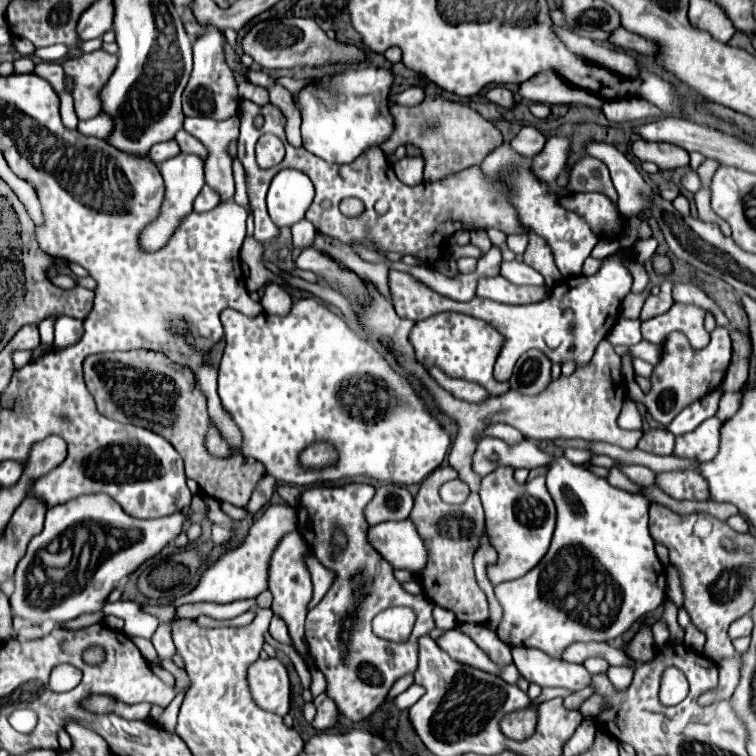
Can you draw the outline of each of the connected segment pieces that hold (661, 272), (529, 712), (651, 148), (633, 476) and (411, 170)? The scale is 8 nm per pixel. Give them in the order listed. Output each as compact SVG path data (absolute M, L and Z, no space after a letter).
M656 254L652 258L652 270L658 274L658 276L670 276L672 274L672 262L666 254Z
M522 708L506 714L500 720L500 728L502 728L502 734L512 740L526 740L534 734L536 722L538 722L536 708Z
M636 140L632 150L638 160L654 162L660 170L674 170L680 166L688 166L688 152L684 148L672 146L668 142L646 142Z
M624 466L622 472L638 486L652 486L654 484L654 472L644 466Z
M404 156L394 164L394 172L404 184L416 186L424 180L424 160L422 156Z

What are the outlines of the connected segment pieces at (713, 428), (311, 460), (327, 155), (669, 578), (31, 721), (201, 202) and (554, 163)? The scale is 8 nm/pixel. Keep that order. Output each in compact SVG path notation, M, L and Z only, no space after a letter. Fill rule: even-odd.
M712 416L696 430L676 436L676 446L672 456L696 460L698 464L714 460L720 448L720 426L722 422L716 416Z
M314 444L300 456L304 466L318 466L318 468L332 464L334 458L336 458L336 452L330 450L328 444Z
M358 64L356 68L348 68L340 76L322 78L316 86L308 86L298 94L298 100L302 104L302 140L304 148L312 154L320 156L326 162L334 164L348 164L352 162L360 152L364 152L368 146L376 144L380 146L390 134L392 134L392 116L388 112L388 94L392 86L392 72L384 68L376 68L372 64Z
M668 566L668 572L666 572L666 596L676 606L682 606L682 602L684 602L680 580L678 580L678 572L674 572L674 566Z
M16 710L10 716L10 725L18 732L30 733L37 723L37 714L33 710Z
M205 184L202 192L198 194L196 202L194 202L194 210L196 210L196 212L208 212L208 210L216 208L218 202L220 202L220 200L218 200L218 194L216 194L210 186Z
M550 138L540 154L536 154L530 162L532 174L544 182L544 184L554 184L556 176L564 170L566 160L570 152L570 140L568 138Z

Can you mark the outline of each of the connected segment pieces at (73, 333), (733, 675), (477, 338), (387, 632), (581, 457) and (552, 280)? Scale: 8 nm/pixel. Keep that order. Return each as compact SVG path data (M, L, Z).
M60 316L56 320L56 332L54 334L56 334L56 338L54 338L54 350L64 350L64 348L76 344L82 338L82 334L84 334L82 320Z
M732 656L732 658L726 658L718 664L720 668L720 682L718 682L718 688L710 690L710 692L704 692L700 698L698 698L698 704L700 706L710 706L718 700L728 700L736 686L738 686L738 668L740 668L740 662L738 662L738 656Z
M440 312L426 320L420 320L410 330L410 344L414 346L416 360L424 368L440 368L450 378L462 378L468 382L476 382L490 392L490 396L498 396L508 392L506 382L498 382L492 376L494 362L504 346L504 337L484 320L460 314L460 312Z
M408 608L384 610L372 622L374 634L380 638L386 638L390 642L408 640L412 626L414 626L414 612Z
M568 448L568 450L564 450L564 458L568 458L572 464L582 464L582 466L588 466L588 460L592 458L592 454L590 454L590 452L582 452L582 450Z
M530 232L528 238L530 238L530 242L528 242L528 248L524 252L524 262L528 266L532 266L534 270L538 270L546 280L546 288L552 290L552 286L562 280L562 274L558 272L558 268L554 264L552 250L544 238L536 236L536 232Z

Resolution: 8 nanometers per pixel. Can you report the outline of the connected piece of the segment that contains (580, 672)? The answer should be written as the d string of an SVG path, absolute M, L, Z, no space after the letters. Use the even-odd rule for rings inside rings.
M512 648L514 664L528 682L544 686L560 686L572 692L582 690L590 684L592 674L582 664L570 664L564 660L554 660L544 652L534 648Z

